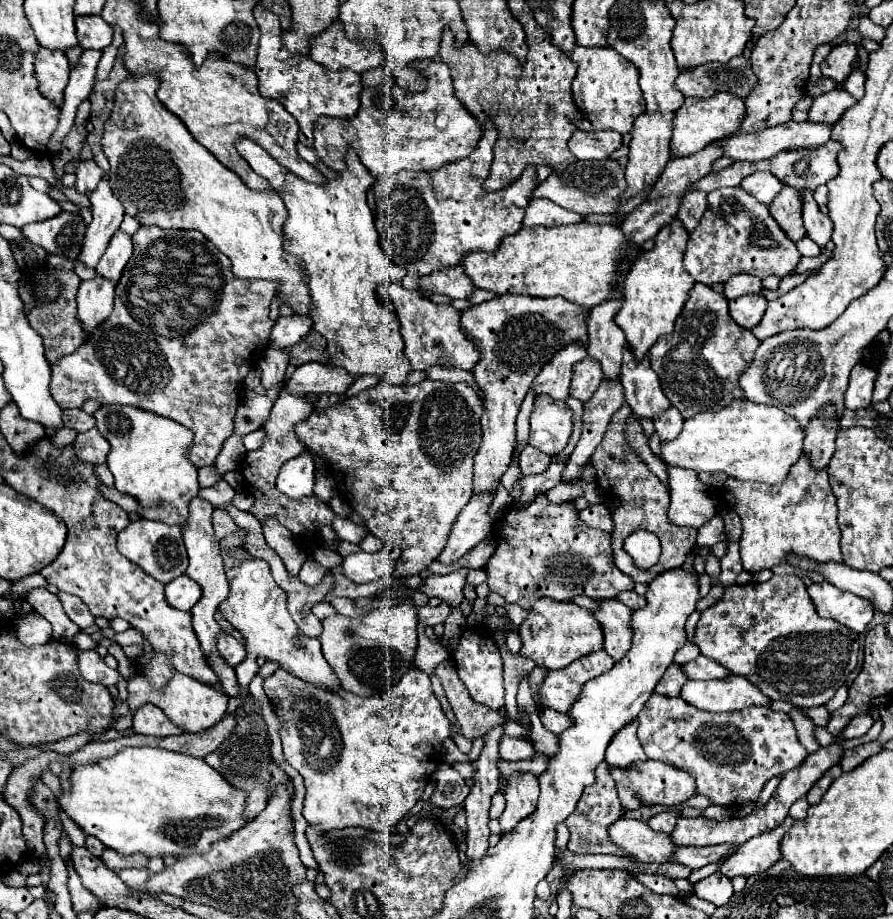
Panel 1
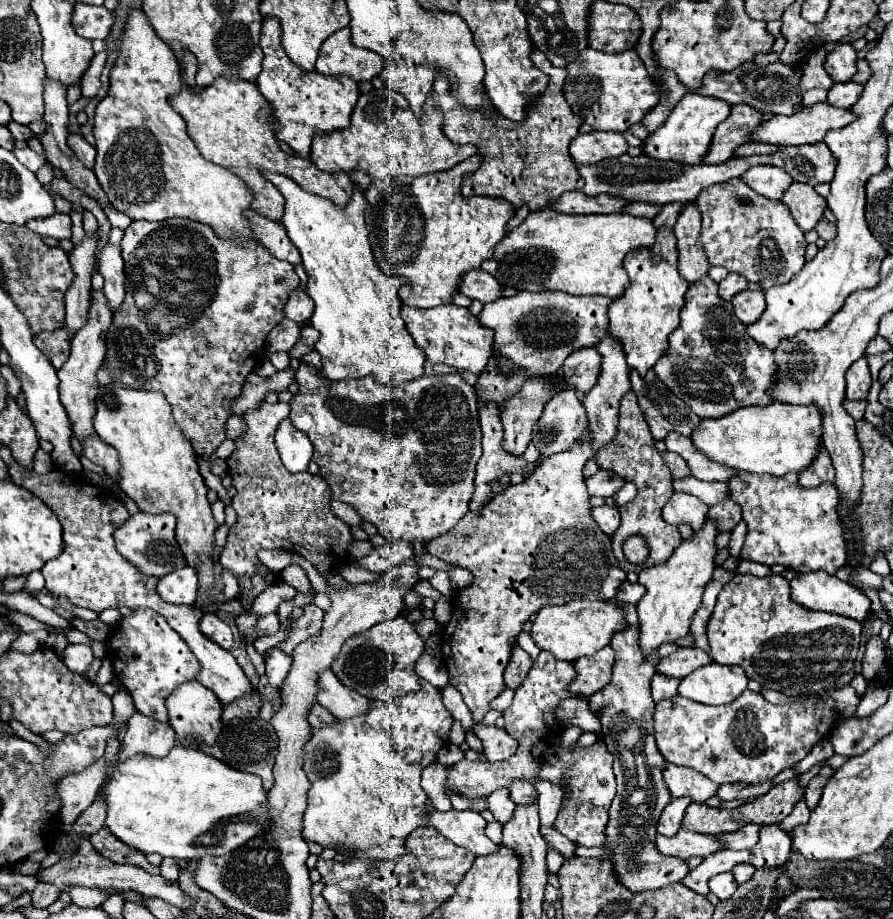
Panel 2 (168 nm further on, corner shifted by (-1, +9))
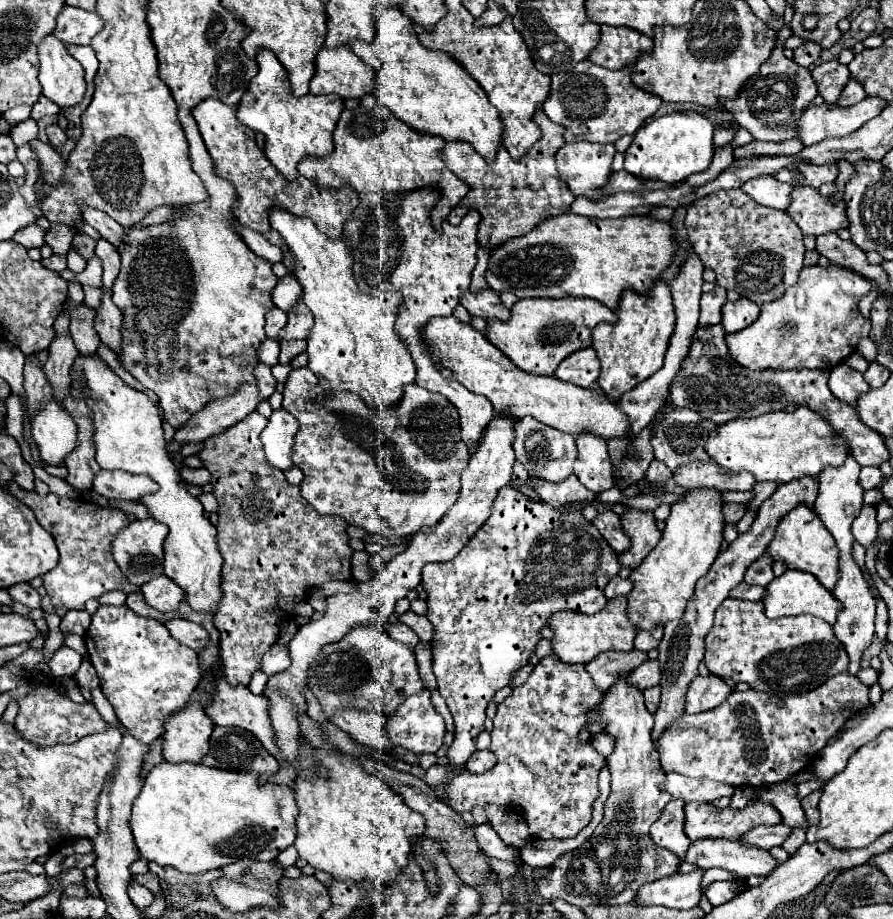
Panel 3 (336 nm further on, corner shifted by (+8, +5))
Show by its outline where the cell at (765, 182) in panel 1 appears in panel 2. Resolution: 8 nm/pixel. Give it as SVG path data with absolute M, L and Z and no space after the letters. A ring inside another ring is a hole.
M756 165L748 169L742 175L742 181L768 199L780 199L784 191L792 185L792 177L786 171L772 165Z

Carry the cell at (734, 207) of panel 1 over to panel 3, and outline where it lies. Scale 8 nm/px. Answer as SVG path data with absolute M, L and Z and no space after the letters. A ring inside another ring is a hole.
M741 189L717 191L695 201L685 217L693 251L717 273L717 283L755 303L779 299L803 269L803 233L783 211L753 203Z

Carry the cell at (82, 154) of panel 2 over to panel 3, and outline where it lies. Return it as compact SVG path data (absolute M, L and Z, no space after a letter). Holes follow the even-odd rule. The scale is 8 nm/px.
M47 125L47 127L45 127L45 133L47 133L49 143L51 143L53 147L61 147L61 145L67 141L67 135L65 135L65 131L59 129L59 125Z

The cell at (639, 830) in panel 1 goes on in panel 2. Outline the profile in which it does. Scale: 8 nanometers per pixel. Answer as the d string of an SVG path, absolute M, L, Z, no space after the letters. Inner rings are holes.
M680 829L676 835L656 835L656 849L662 855L676 855L680 859L688 859L692 855L708 857L710 853L720 851L720 845L714 835L698 835L686 829Z

